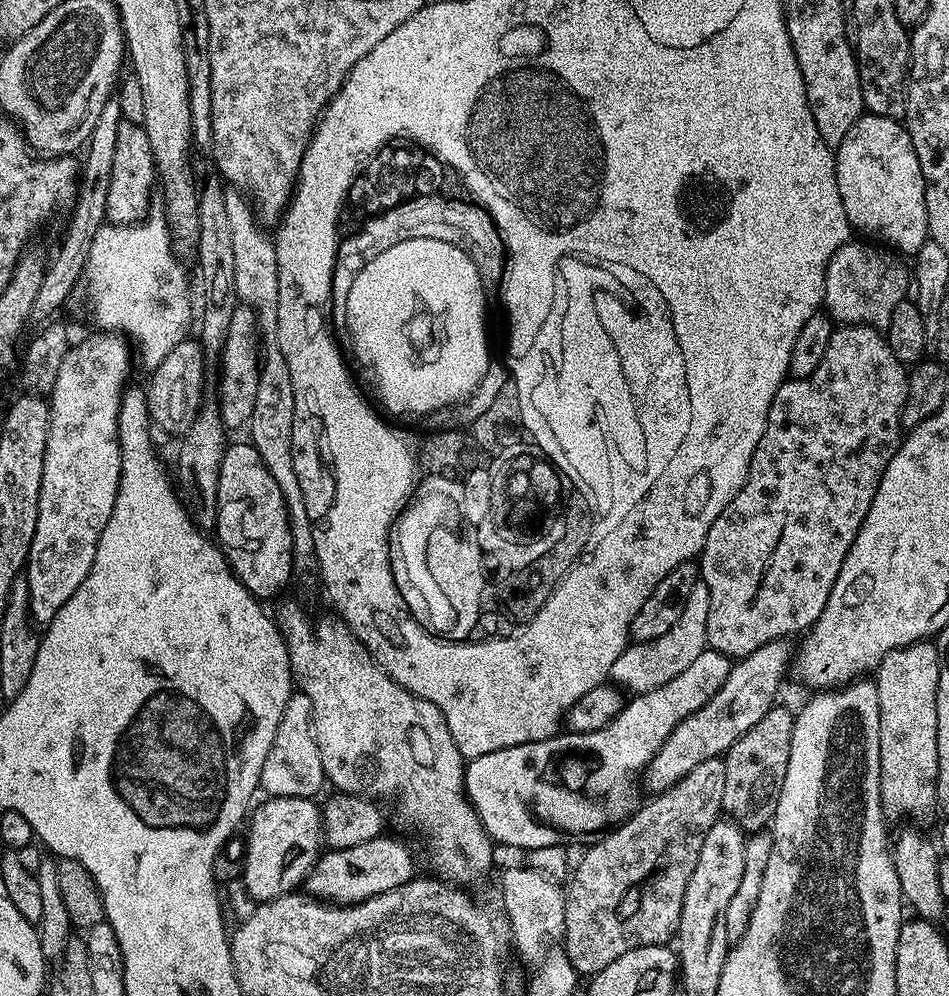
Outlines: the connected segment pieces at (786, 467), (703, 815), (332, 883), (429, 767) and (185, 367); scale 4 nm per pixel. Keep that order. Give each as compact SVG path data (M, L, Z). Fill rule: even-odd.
M845 324L833 331L830 346L826 346L826 354L822 354L822 362L814 374L806 378L789 378L776 391L768 411L768 424L750 458L748 476L741 483L738 494L732 496L726 510L714 518L714 526L708 528L704 548L698 557L700 580L706 590L710 590L710 618L706 618L708 647L729 658L754 654L754 650L758 650L758 646L766 646L766 642L792 638L795 632L807 633L822 614L830 598L830 590L834 590L834 582L838 582L842 562L846 562L846 554L870 510L870 502L874 502L878 482L882 482L882 474L886 466L890 466L890 458L894 458L900 449L900 415L908 393L908 374L909 369L894 358L894 350L890 350L887 335L881 329L869 328L866 324Z
M715 756L701 762L686 774L686 778L674 782L674 786L665 792L653 795L649 804L648 801L641 803L630 819L601 835L595 841L597 844L577 864L575 861L574 871L567 881L569 884L566 884L562 947L577 974L591 978L610 966L614 958L622 958L622 954L642 946L667 945L668 939L677 935L682 918L682 898L686 898L686 882L690 882L690 874L694 874L703 839L721 815L725 790L723 759Z
M388 835L375 836L370 842L362 842L362 846L325 851L304 879L303 891L333 904L357 904L378 894L386 894L386 890L394 890L394 886L402 886L413 879L417 872L411 850L402 841Z
M284 604L280 608L278 615L278 627L284 636L284 641L288 647L288 657L294 677L294 684L299 691L306 694L312 703L312 728L316 732L318 750L322 754L322 766L324 767L324 779L331 787L338 792L349 792L355 796L366 796L369 798L381 798L380 796L396 796L396 808L400 811L400 816L412 828L417 828L422 835L428 839L428 856L432 859L432 864L436 867L435 875L445 882L455 882L460 886L470 886L475 880L480 880L492 868L492 848L493 840L486 834L478 814L474 810L472 801L468 799L467 792L464 791L464 770L466 767L465 753L458 750L450 734L450 728L446 726L444 712L434 706L434 702L426 702L426 698L418 698L410 690L406 690L399 680L391 680L387 672L373 660L372 655L362 646L362 642L353 632L348 629L348 625L335 615L324 616L316 625L312 625L312 620L296 604Z
M185 338L178 342L178 346L174 346L174 350L170 350L170 354L166 354L166 358L162 358L156 369L151 371L152 381L146 384L146 395L148 414L151 423L157 429L165 428L168 432L183 434L192 425L205 399L204 367L204 349L201 348L199 339Z

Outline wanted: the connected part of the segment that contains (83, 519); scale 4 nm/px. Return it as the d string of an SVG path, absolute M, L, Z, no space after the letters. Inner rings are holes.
M112 330L97 331L97 336L84 340L81 344L73 343L69 347L66 358L62 358L62 366L58 370L58 378L54 378L54 386L50 393L48 405L48 437L46 438L46 454L42 466L42 486L38 498L38 522L34 526L34 538L30 542L28 551L28 563L26 565L26 579L28 582L28 614L33 621L36 620L40 626L46 626L66 606L66 601L82 586L86 574L90 574L90 566L94 566L94 554L98 550L98 538L102 538L102 530L106 522L110 522L110 510L114 510L116 495L120 489L120 443L118 442L118 410L124 397L124 390L129 383L128 367L134 364L134 356L130 351L130 344L123 335Z

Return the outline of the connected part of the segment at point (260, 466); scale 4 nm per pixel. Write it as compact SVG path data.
M251 442L229 443L218 474L215 539L228 557L232 573L261 602L269 602L293 579L292 539L286 502L278 482Z

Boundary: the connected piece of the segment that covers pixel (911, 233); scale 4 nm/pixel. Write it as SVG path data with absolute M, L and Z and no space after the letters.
M861 114L858 122L854 122L852 129L842 138L842 142L835 145L834 155L836 157L836 181L838 182L838 194L842 198L842 206L846 210L846 218L849 224L857 233L861 232L861 237L872 242L879 242L897 253L914 254L924 243L930 239L928 234L928 211L926 210L926 198L924 197L924 179L922 178L922 166L918 166L918 154L914 154L914 142L910 142L910 134L900 120L891 120L871 114Z

